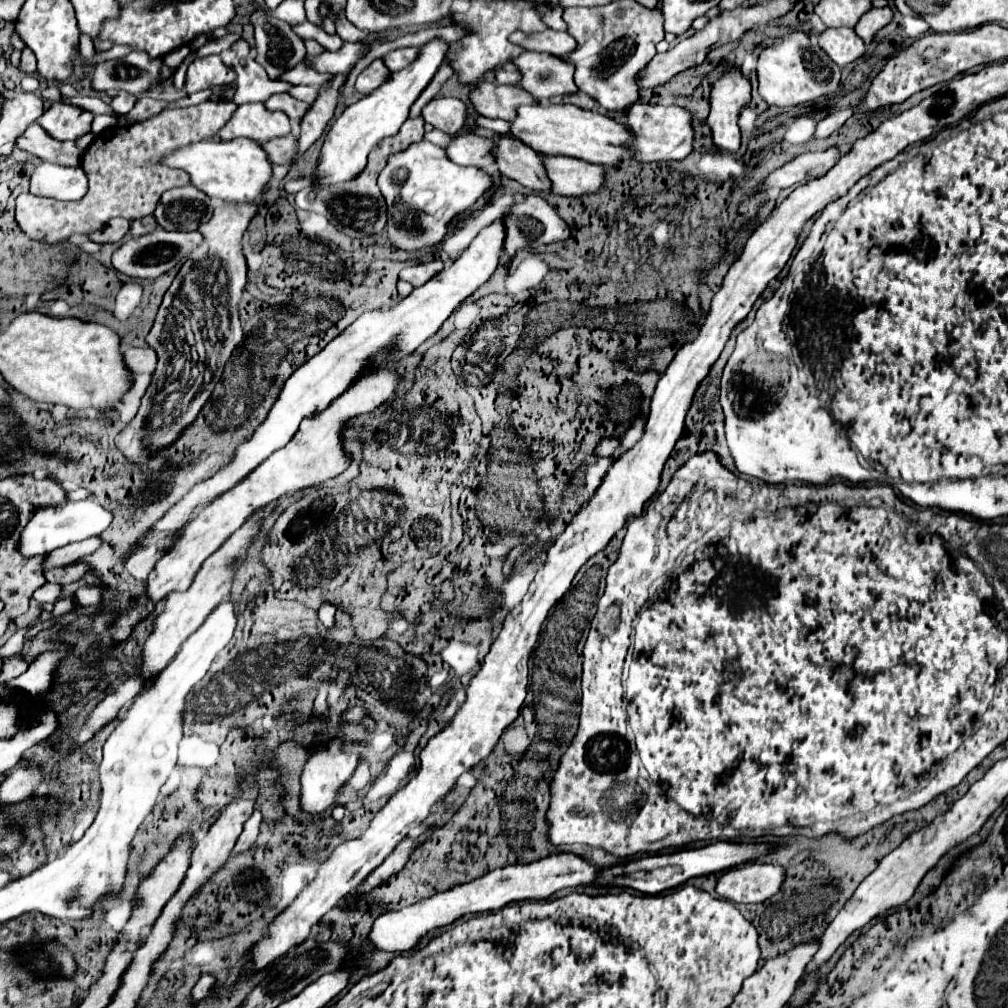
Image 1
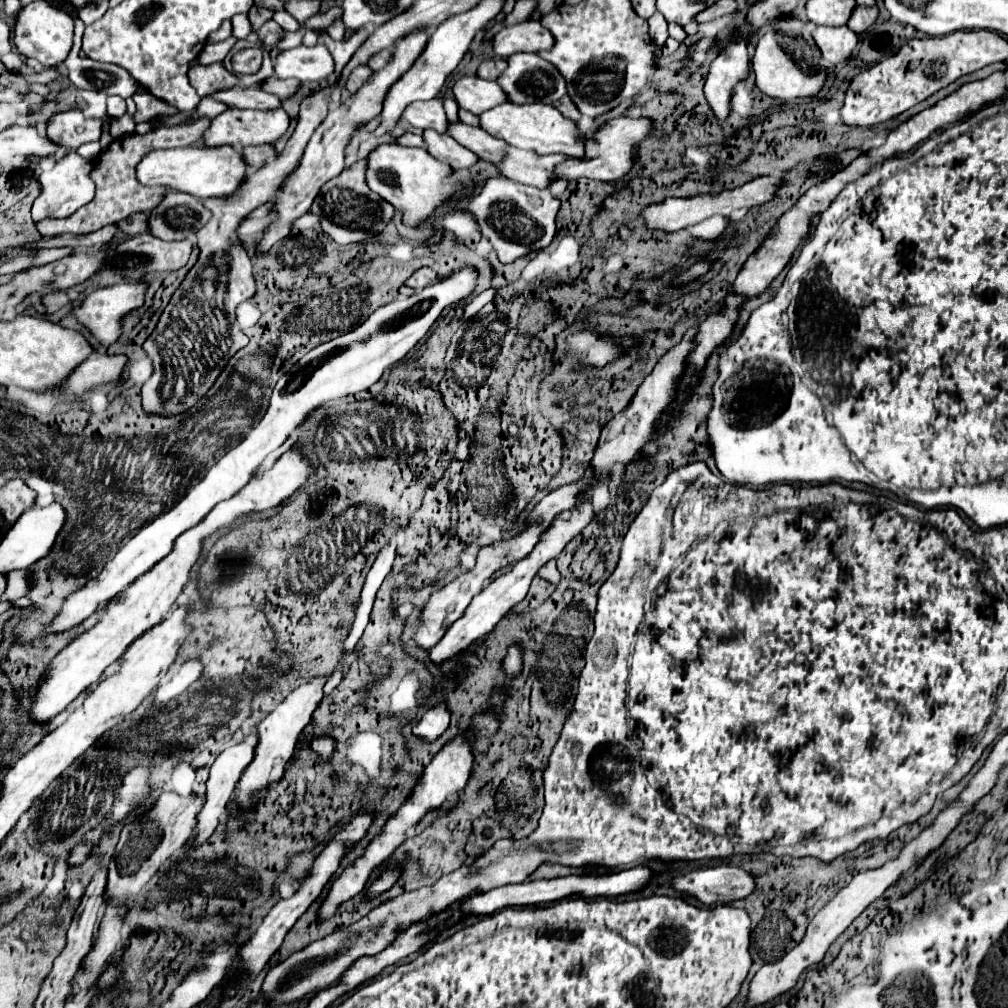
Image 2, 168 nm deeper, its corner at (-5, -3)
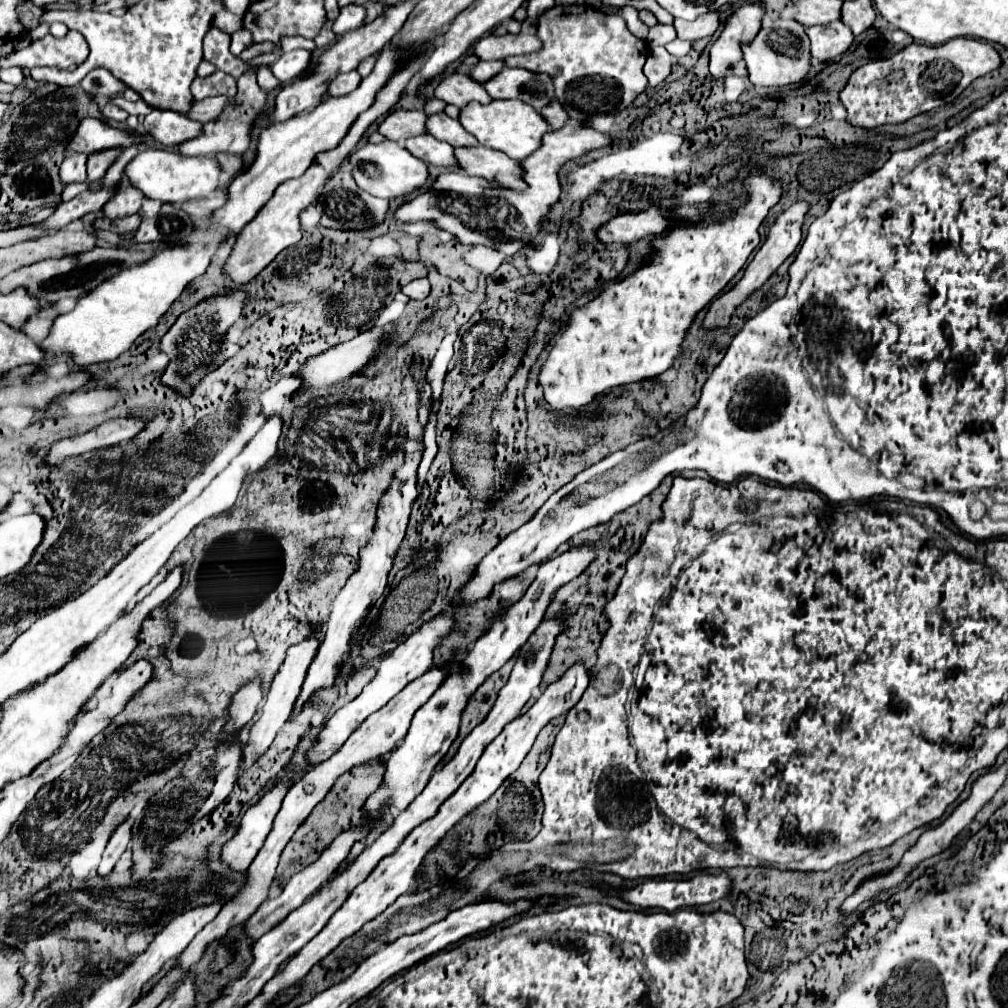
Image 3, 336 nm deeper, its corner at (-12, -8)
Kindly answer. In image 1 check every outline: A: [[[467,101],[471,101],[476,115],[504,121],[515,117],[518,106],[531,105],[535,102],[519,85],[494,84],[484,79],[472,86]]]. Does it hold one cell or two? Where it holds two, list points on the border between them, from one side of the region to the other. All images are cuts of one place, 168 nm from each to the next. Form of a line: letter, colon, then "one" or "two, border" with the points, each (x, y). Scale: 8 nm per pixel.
A: one

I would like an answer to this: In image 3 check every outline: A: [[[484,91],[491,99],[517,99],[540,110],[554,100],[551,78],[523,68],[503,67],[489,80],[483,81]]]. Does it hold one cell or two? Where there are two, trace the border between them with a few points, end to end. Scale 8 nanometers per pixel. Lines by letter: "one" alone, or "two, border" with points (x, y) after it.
A: one

